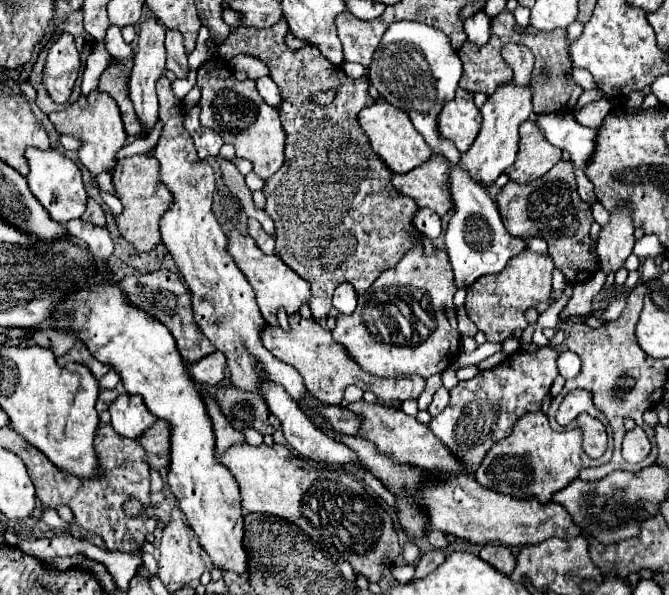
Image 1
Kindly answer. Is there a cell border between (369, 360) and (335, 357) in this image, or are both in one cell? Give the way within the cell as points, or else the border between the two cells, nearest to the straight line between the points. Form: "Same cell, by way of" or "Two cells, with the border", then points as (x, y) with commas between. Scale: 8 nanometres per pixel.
Two cells, with the border (334, 338), (338, 344), (345, 348), (345, 351), (352, 357), (352, 360), (355, 360), (356, 364), (360, 365), (364, 372), (380, 377)

